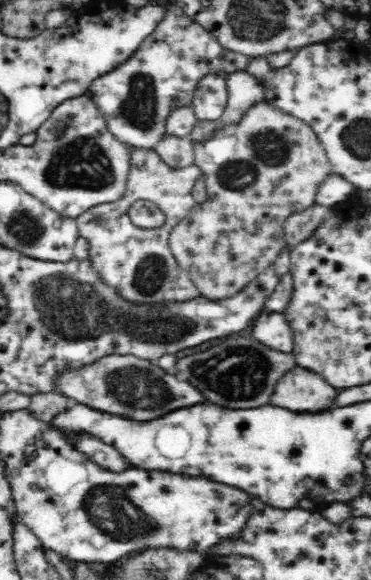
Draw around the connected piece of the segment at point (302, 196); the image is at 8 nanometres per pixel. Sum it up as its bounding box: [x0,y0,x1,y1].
[169,102,332,300]

